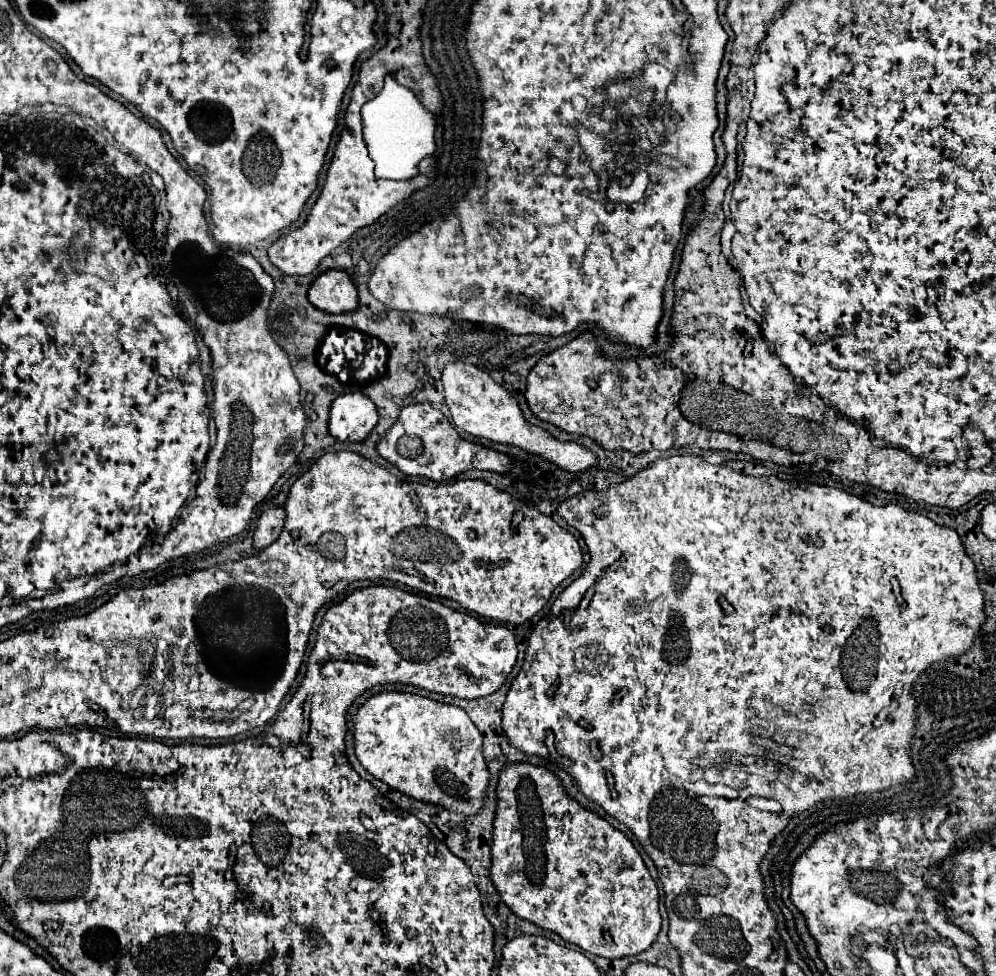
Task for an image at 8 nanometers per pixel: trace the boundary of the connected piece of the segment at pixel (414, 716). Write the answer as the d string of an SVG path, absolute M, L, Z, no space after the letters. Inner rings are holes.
M382 692L366 700L356 712L354 740L360 764L374 778L386 782L388 786L394 786L394 790L402 790L406 792L406 796L414 800L426 804L438 804L462 816L476 816L478 812L482 812L484 806L480 804L486 802L486 792L490 784L490 770L482 754L482 734L469 717L456 717L456 706L440 704L430 698L406 692Z

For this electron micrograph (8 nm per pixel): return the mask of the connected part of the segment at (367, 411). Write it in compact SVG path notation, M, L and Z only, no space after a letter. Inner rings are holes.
M348 392L332 402L328 430L336 440L362 442L376 424L378 410L368 396L360 392Z

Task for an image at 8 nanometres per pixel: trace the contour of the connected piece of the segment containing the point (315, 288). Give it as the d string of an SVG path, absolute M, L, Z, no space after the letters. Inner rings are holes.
M328 270L320 274L310 290L308 300L330 314L344 314L358 310L358 290L354 280L344 270Z

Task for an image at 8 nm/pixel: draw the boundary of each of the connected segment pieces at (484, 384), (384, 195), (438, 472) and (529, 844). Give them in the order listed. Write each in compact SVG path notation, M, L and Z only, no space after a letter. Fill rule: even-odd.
M448 362L444 366L442 384L444 384L446 404L452 412L452 422L456 428L460 428L472 436L492 440L492 442L520 446L526 452L534 452L534 454L554 462L556 466L560 466L567 472L582 472L586 468L592 468L598 462L598 456L582 444L560 442L560 440L552 438L546 430L542 430L538 426L528 426L518 402L514 398L510 398L510 394L500 384L496 384L488 372L480 370L478 366L466 364L466 362Z
M340 140L336 144L322 194L310 210L306 224L280 236L270 246L270 262L286 274L310 274L336 246L346 242L356 230L374 224L382 214L408 200L416 190L420 190L420 176L408 182L376 180L374 162L366 152L364 140Z
M410 404L404 406L396 424L378 442L378 452L392 464L396 464L408 476L422 476L428 480L450 480L468 470L492 470L508 474L514 468L514 460L496 450L484 448L482 444L464 440L450 420L432 404Z
M508 764L496 788L498 810L494 820L494 866L490 876L500 898L516 916L562 936L596 956L636 956L650 948L660 932L658 888L640 852L628 836L612 828L598 814L582 808L562 790L560 780L546 768Z

